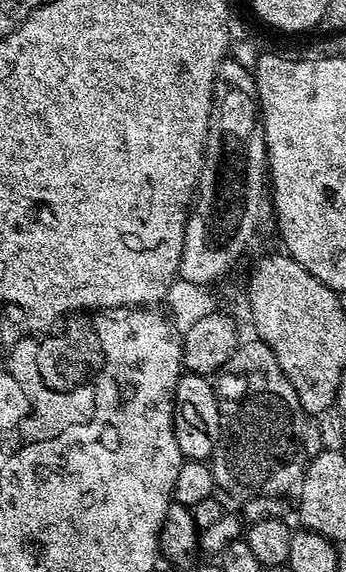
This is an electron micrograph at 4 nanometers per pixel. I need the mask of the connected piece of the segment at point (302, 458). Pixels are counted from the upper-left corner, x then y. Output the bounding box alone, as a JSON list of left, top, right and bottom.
[209,340,309,499]

